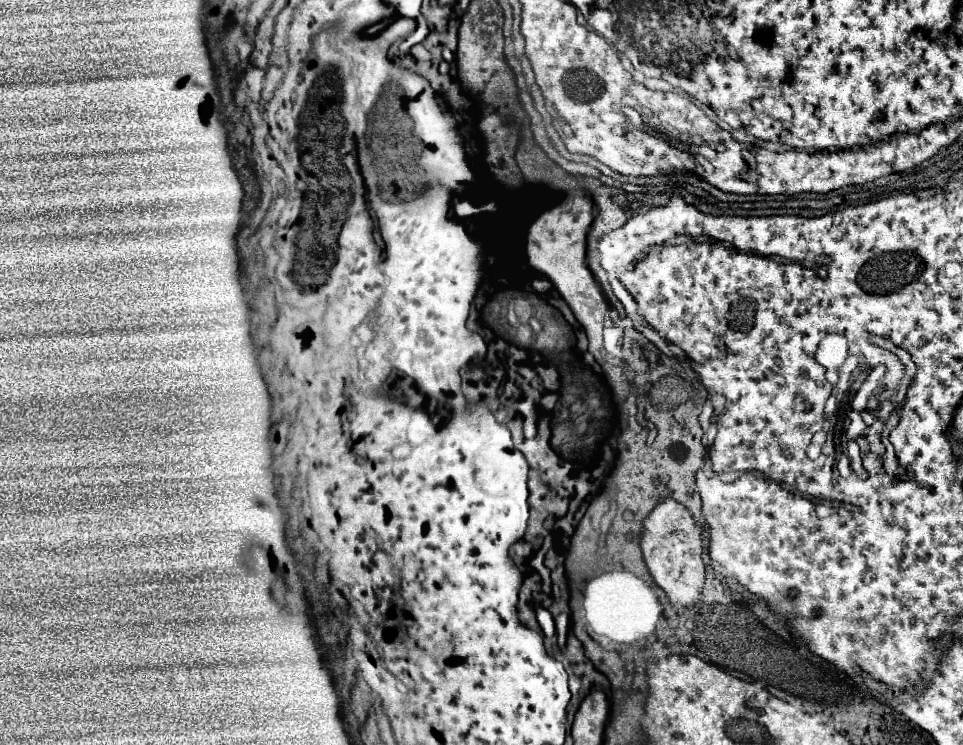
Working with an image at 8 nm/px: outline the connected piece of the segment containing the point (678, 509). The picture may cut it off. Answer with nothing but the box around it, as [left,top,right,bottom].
[642,500,704,606]

